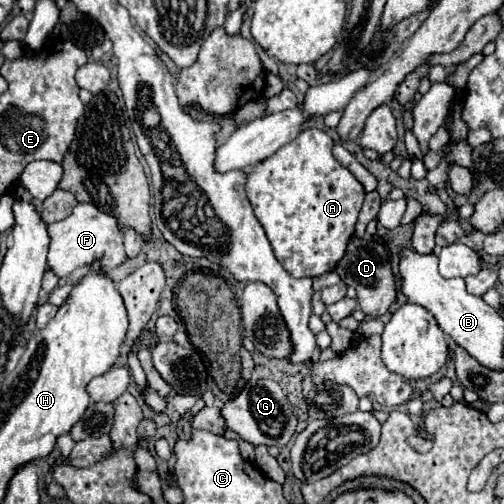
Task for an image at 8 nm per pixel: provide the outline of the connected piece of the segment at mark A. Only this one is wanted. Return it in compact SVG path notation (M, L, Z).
M304 129L268 159L254 165L244 191L266 231L276 259L292 277L318 277L336 267L354 235L364 189L332 155L334 141L320 129Z

